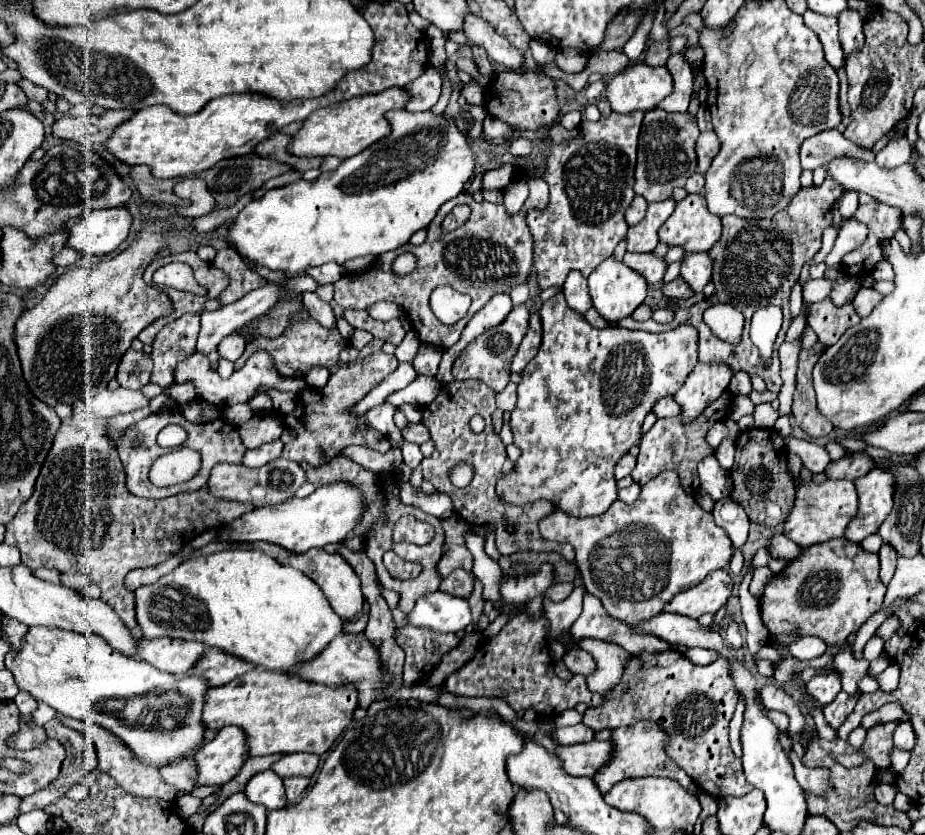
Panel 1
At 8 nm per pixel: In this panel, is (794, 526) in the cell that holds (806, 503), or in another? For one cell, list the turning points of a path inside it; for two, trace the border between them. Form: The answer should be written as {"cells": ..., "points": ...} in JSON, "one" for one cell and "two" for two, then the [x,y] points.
{"cells":"one","points":[[799,515]]}

